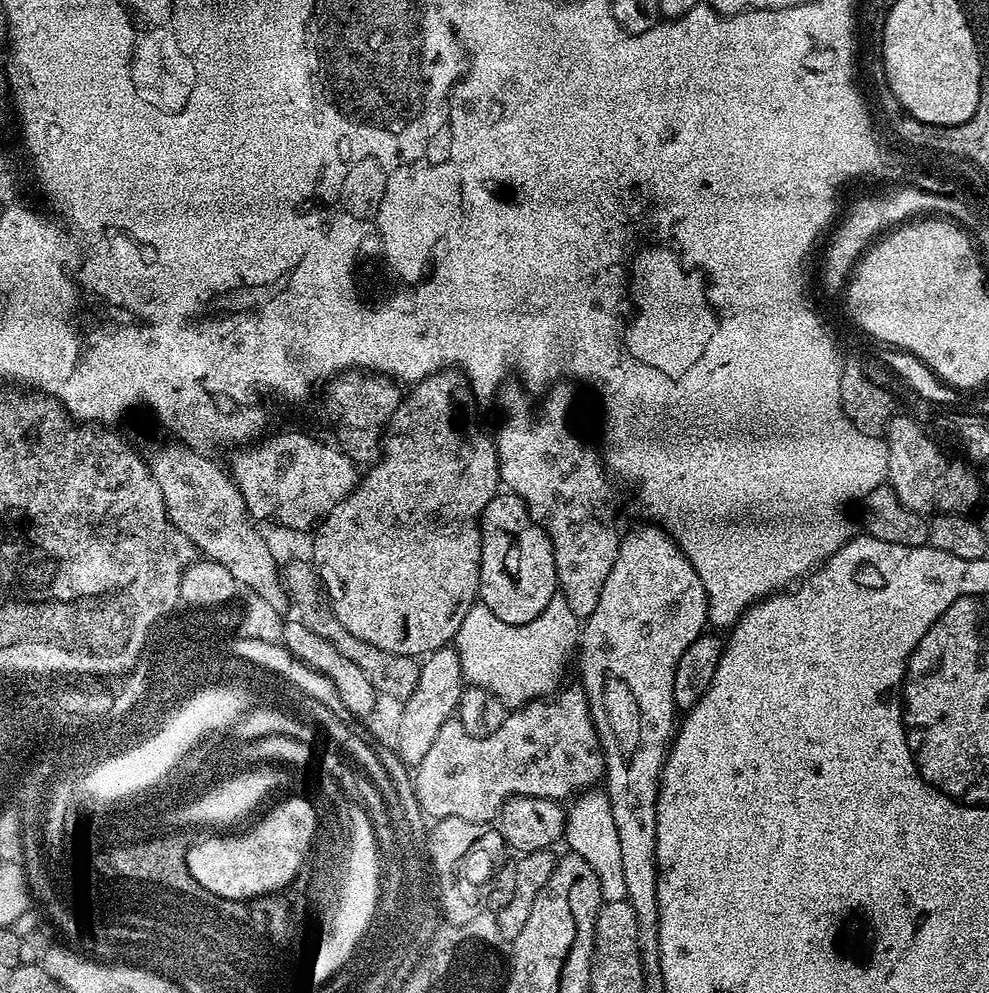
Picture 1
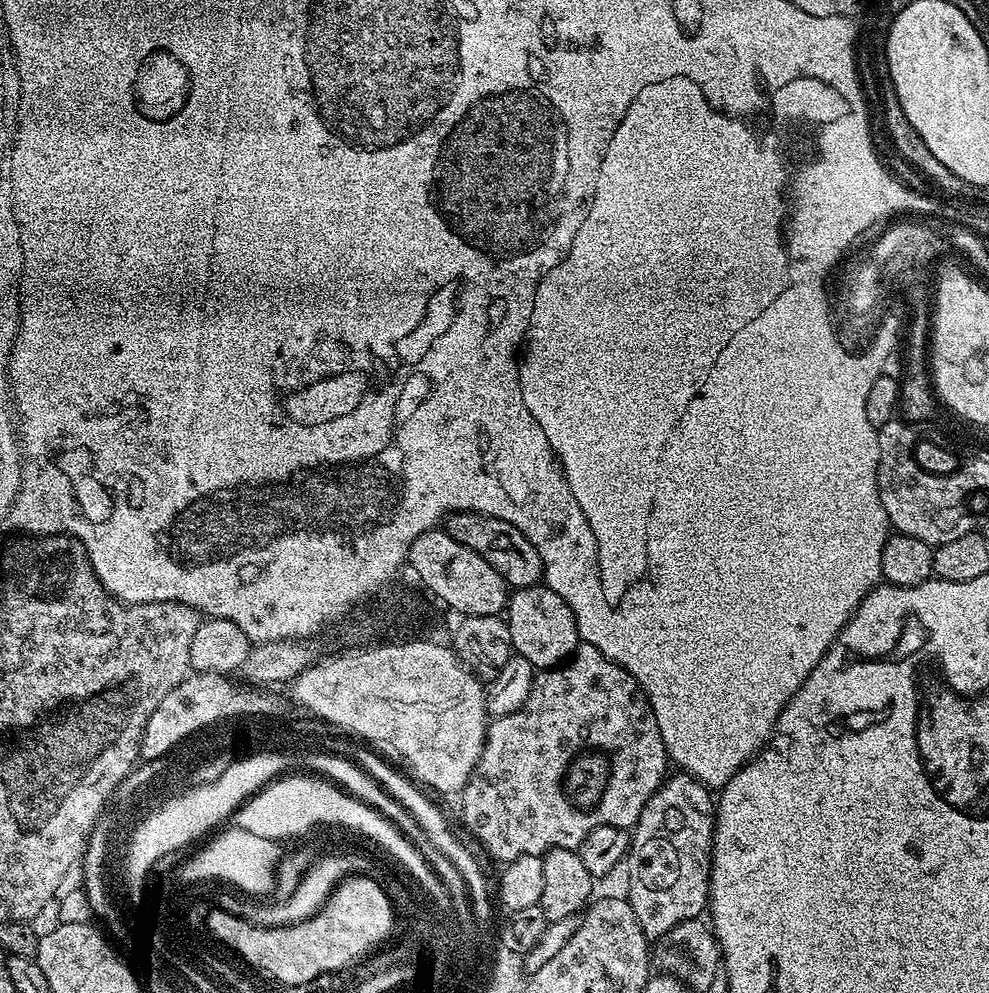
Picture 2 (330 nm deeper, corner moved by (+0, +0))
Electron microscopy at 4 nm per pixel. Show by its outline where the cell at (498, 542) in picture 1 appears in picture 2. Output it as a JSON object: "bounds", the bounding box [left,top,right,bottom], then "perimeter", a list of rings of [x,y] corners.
{"bounds":[506,582,580,670],"perimeter":[[[540,582],[529,588],[517,588],[509,595],[506,623],[510,630],[513,653],[526,658],[526,662],[530,662],[536,670],[554,668],[567,660],[576,651],[580,640],[570,606],[566,606],[566,602],[562,602],[562,598],[554,594],[552,588]]]}

